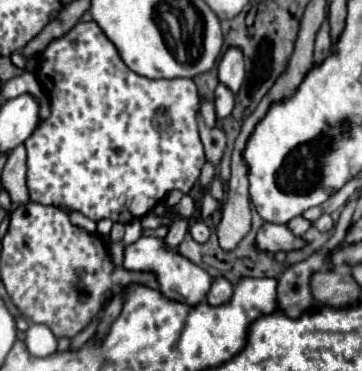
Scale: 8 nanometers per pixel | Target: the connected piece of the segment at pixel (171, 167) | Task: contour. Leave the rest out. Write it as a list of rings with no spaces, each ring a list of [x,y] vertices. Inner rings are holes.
[[[90,20],[90,22],[78,22],[66,36],[54,40],[38,58],[38,68],[36,68],[36,78],[42,84],[44,92],[50,98],[50,116],[46,120],[40,120],[38,128],[34,130],[34,134],[24,142],[26,150],[28,150],[28,192],[30,192],[30,200],[38,202],[38,204],[50,204],[56,208],[62,208],[64,212],[82,212],[84,216],[92,218],[92,220],[102,220],[102,218],[110,218],[112,222],[120,222],[120,224],[128,224],[132,220],[138,220],[142,216],[146,216],[148,212],[152,212],[152,208],[164,200],[168,196],[170,190],[178,188],[184,194],[190,192],[190,188],[196,184],[196,180],[200,178],[200,170],[204,166],[204,146],[199,136],[199,128],[197,122],[197,114],[200,107],[200,99],[198,88],[193,79],[190,78],[172,78],[172,80],[152,80],[146,76],[140,76],[136,72],[132,72],[124,60],[118,54],[118,48],[114,48],[114,44],[106,38],[106,34],[102,32],[102,28]]]

